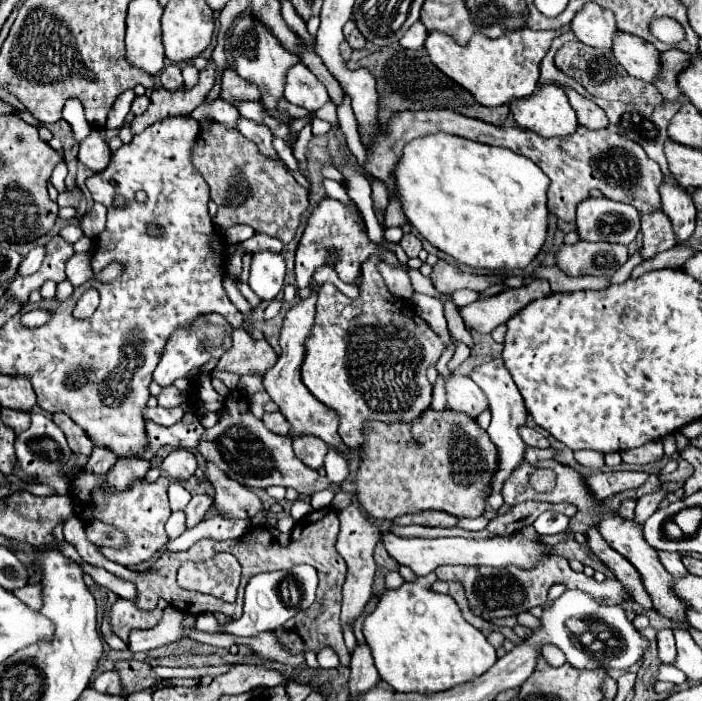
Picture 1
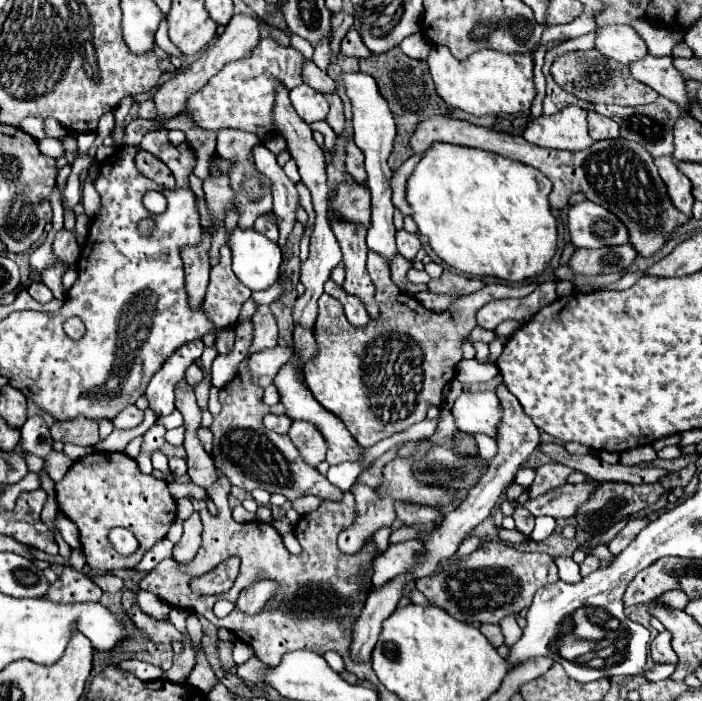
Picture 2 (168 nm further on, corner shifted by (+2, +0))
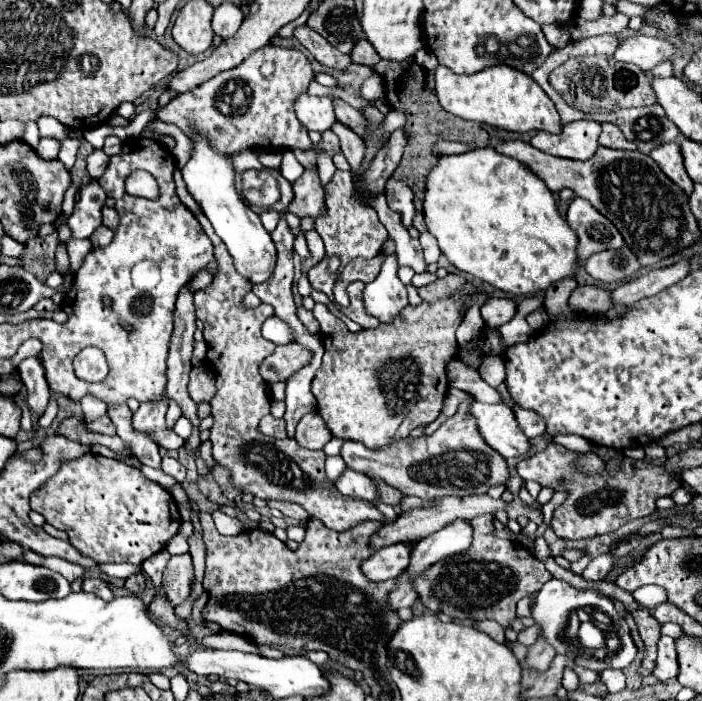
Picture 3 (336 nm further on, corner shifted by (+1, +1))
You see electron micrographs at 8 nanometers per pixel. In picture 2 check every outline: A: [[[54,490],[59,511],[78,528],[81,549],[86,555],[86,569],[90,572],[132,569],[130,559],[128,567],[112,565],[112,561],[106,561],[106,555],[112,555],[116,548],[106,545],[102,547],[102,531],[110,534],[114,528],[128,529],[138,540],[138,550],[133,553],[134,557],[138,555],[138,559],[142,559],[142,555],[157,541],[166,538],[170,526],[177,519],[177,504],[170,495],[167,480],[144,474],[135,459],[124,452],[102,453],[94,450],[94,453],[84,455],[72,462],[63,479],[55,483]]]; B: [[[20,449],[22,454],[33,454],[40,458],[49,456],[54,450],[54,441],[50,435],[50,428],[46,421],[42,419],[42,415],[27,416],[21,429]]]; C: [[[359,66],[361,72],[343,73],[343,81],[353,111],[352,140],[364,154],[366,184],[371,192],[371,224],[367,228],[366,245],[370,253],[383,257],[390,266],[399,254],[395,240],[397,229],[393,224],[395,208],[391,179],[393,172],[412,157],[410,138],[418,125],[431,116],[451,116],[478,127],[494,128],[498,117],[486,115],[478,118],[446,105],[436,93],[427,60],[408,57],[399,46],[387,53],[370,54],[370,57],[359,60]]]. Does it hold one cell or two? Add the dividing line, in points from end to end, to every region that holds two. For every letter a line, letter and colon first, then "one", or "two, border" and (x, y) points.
A: one
B: one
C: two, border (361, 72), (366, 72), (373, 78), (396, 125), (392, 148), (386, 159), (392, 172)

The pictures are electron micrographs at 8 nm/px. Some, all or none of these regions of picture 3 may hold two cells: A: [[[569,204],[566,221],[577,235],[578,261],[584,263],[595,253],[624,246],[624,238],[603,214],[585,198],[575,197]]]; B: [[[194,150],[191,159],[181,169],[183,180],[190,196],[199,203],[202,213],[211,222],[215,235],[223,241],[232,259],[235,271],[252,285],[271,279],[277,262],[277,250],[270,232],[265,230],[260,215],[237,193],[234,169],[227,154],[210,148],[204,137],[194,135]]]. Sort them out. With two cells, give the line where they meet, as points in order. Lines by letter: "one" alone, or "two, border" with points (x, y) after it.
A: one
B: one

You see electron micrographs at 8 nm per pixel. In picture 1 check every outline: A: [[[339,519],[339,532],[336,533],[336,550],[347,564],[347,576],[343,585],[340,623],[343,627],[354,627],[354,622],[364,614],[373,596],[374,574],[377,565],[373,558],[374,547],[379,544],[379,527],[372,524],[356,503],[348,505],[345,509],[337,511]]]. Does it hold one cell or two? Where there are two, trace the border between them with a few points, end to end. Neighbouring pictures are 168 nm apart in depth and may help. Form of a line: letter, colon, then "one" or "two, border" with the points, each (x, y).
A: one

